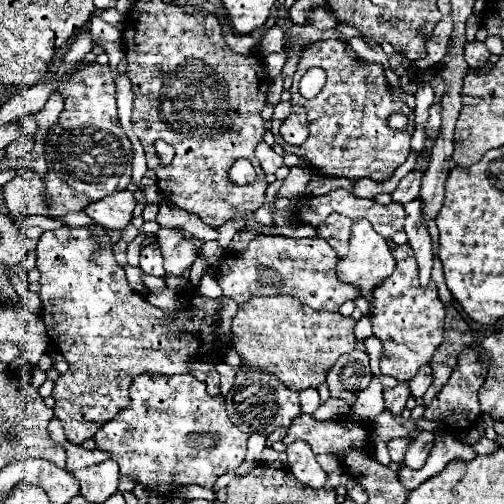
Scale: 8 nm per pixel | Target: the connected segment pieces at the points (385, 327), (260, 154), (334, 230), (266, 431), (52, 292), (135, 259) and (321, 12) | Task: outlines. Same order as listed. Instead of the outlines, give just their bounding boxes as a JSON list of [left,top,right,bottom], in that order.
[[369,245,445,382],[255,143,283,173],[317,213,351,257],[225,373,301,435],[37,225,223,445],[127,235,147,265],[309,7,338,29]]

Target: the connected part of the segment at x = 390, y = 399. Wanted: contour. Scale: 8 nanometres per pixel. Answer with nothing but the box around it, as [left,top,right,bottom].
[383,383,409,415]

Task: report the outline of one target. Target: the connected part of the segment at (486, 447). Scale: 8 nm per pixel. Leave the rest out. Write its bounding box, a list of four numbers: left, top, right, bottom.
[473,437,497,455]

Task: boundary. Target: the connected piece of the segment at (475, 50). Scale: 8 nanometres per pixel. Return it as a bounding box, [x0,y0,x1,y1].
[465,41,491,69]

